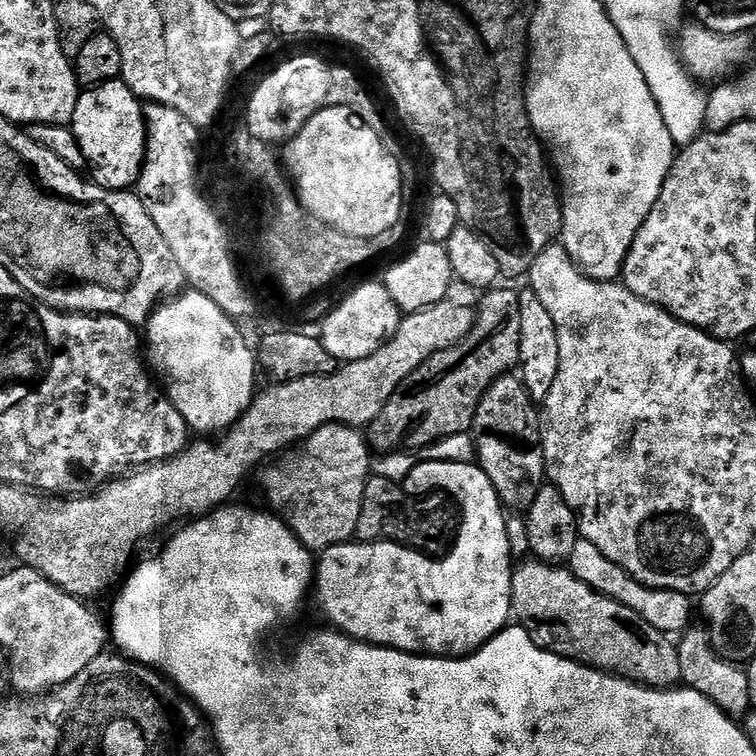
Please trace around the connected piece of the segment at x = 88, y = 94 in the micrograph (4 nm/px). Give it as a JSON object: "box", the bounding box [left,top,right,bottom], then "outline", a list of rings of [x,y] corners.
{"box":[70,79,147,190],"outline":[[[123,79],[81,91],[70,127],[84,151],[87,171],[92,171],[90,176],[95,183],[117,190],[128,190],[137,184],[147,154],[147,126],[140,97],[133,94]]]}

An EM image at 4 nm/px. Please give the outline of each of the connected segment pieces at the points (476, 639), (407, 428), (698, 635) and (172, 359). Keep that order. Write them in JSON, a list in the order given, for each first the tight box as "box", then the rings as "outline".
[{"box":[314,461,514,658],"outline":[[[424,461],[410,470],[410,474],[405,478],[402,487],[409,496],[413,498],[423,497],[423,492],[449,492],[456,499],[456,504],[460,507],[460,512],[464,515],[464,521],[460,524],[460,537],[456,540],[456,545],[452,548],[452,553],[445,560],[431,560],[428,554],[415,548],[409,548],[403,544],[389,544],[381,542],[378,544],[365,544],[363,542],[349,542],[339,544],[333,548],[327,548],[325,552],[319,553],[318,563],[314,568],[314,596],[320,603],[320,608],[324,611],[324,616],[329,620],[333,629],[339,630],[346,636],[351,636],[354,640],[362,640],[366,644],[374,644],[377,648],[397,648],[400,652],[410,652],[417,656],[442,656],[445,658],[463,658],[471,656],[477,652],[484,644],[489,644],[492,639],[509,627],[513,619],[512,611],[512,574],[514,571],[514,557],[510,538],[506,538],[506,508],[500,502],[494,486],[491,485],[490,478],[486,476],[479,464],[476,462],[459,464],[452,461]]]},{"box":[366,287,522,453],"outline":[[[493,287],[478,303],[474,330],[461,344],[436,352],[402,386],[367,429],[366,439],[377,453],[419,450],[452,435],[473,431],[475,412],[496,379],[509,375],[520,363],[522,310],[520,292]]]},{"box":[676,626,753,718],"outline":[[[692,626],[679,637],[676,649],[678,650],[678,663],[682,666],[681,681],[687,687],[698,690],[710,702],[716,704],[721,713],[728,716],[737,716],[743,718],[753,711],[750,702],[749,679],[745,669],[735,660],[727,660],[721,656],[715,646],[712,644],[712,635],[709,634],[707,627]]]},{"box":[146,290,258,434],"outline":[[[184,290],[175,298],[161,303],[146,325],[146,356],[155,375],[162,381],[163,391],[182,414],[189,429],[196,434],[223,434],[237,424],[240,415],[250,407],[258,395],[256,372],[258,356],[240,333],[241,325],[224,313],[206,294]]]}]

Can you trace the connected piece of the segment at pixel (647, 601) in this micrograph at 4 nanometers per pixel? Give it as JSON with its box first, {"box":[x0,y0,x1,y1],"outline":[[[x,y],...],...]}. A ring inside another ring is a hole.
{"box":[567,538,694,634],"outline":[[[581,538],[574,546],[574,554],[568,559],[567,567],[571,568],[572,573],[579,580],[586,582],[586,586],[598,590],[598,594],[606,598],[614,598],[614,602],[622,602],[622,606],[630,606],[630,610],[634,610],[638,618],[646,618],[646,622],[650,622],[654,630],[680,634],[693,623],[694,600],[689,593],[675,592],[665,588],[651,588],[638,582],[630,573],[622,570],[622,566],[610,562],[610,558],[606,558],[606,554],[602,554],[602,550],[594,546],[594,542]]]}

